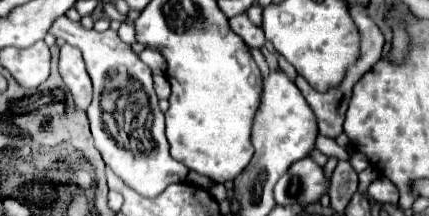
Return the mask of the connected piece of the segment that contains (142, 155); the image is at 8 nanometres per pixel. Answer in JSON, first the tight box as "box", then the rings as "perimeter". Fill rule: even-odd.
{"box":[49,16,189,198],"perimeter":[[[67,16],[57,18],[49,32],[83,52],[87,72],[93,80],[93,102],[87,108],[87,118],[95,146],[111,170],[121,176],[135,192],[147,198],[155,198],[169,184],[185,182],[189,168],[169,156],[165,116],[153,90],[151,68],[141,62],[131,44],[125,44],[113,30],[85,30],[79,22],[71,22]]]}

